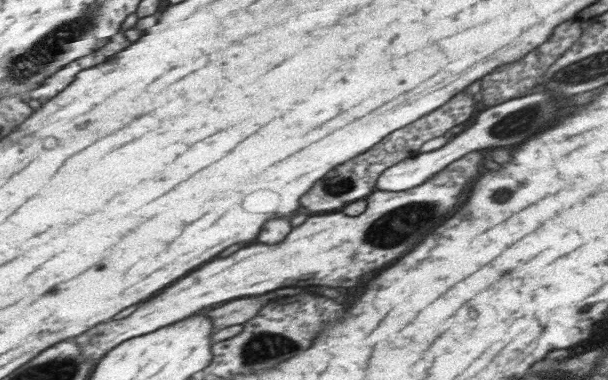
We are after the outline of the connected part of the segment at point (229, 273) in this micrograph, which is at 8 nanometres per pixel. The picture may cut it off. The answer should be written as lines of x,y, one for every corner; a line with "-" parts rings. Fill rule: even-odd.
469,152
459,160
447,164
443,170
439,170
419,186
399,192
377,190
373,192
373,196
367,196
367,208
361,216
345,216
341,212
309,216
301,226
295,226
285,236
285,242
269,246
251,244
239,248
235,254
211,260
209,264
205,264
203,270
197,268
197,272
191,272
189,278
183,276
181,280
177,280
177,284
165,288
165,292
159,292
157,296
149,298
149,302
141,304
128,317
99,324
93,332
79,336
77,342
87,354
85,357
99,362
107,352
111,352
121,342
135,339
135,336
148,335
195,314
201,308
219,302
245,296
259,296
275,288
285,288
285,284
309,280
311,276
317,276
315,284
329,280
327,284
333,288
351,288
359,282
359,274
367,274
389,264
391,260
403,256
405,250
411,250
411,246
415,246
423,236
433,232
433,228
437,228
443,222
443,218
449,216
453,200
459,198
467,184
471,184
477,178
479,160
479,152

